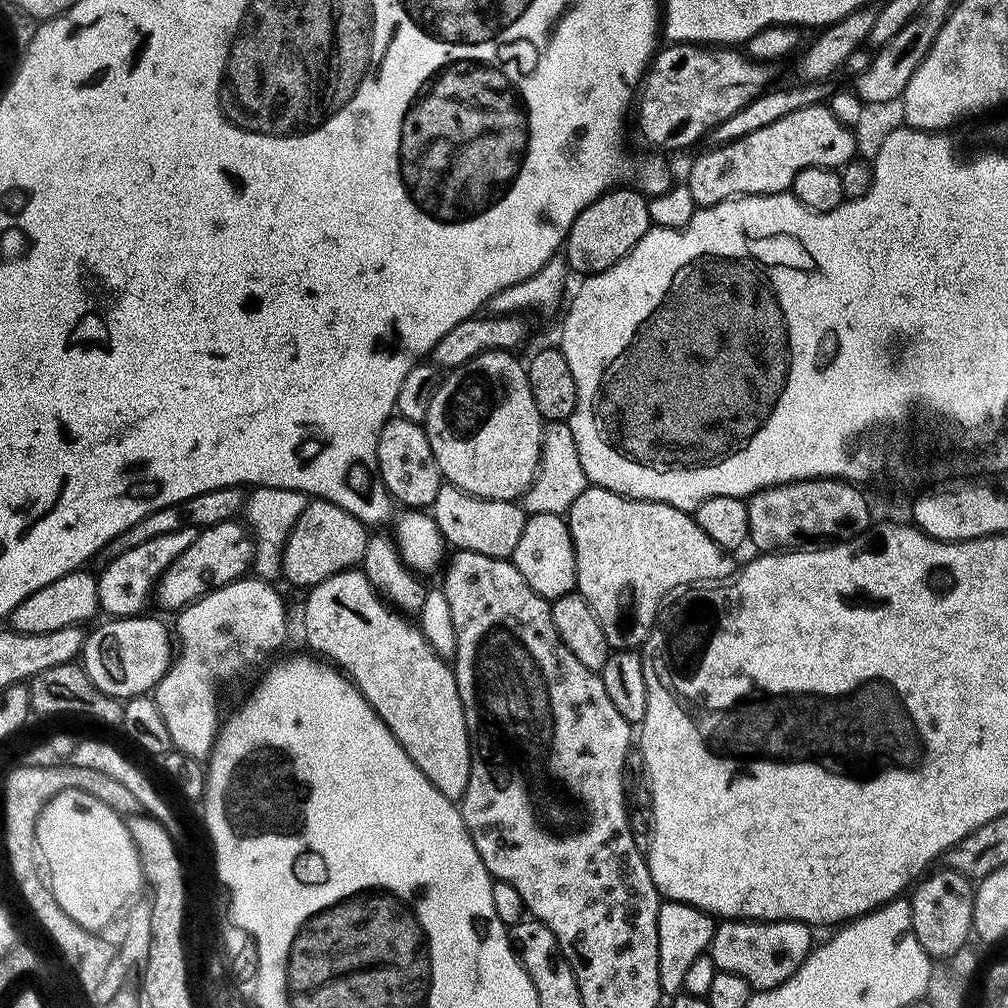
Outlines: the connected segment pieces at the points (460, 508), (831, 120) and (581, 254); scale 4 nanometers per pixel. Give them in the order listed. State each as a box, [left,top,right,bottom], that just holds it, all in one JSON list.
[[430,483,526,560],[686,104,857,206],[562,186,653,273]]

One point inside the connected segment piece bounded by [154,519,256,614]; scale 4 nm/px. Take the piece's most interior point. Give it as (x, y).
(220, 554)

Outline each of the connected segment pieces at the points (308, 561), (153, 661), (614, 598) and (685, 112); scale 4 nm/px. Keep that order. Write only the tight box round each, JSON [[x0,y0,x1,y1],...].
[[280,499,369,590],[82,618,174,698],[566,486,738,650],[634,43,770,148]]

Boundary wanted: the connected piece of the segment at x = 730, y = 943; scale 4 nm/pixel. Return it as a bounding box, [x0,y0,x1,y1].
[710,920,814,992]

